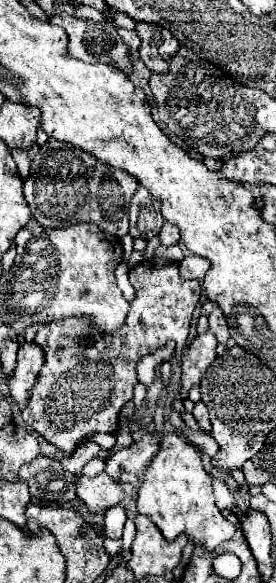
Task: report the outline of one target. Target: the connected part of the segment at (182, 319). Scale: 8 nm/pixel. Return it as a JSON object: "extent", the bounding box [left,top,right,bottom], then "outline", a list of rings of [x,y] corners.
{"extent":[23,257,202,455],"outline":[[[159,257],[145,259],[139,265],[135,265],[129,271],[129,279],[137,291],[135,301],[131,303],[131,311],[127,315],[125,325],[121,329],[117,329],[115,333],[111,333],[107,339],[99,337],[99,341],[95,345],[83,345],[83,341],[79,341],[79,339],[83,339],[85,333],[91,329],[91,321],[85,321],[85,317],[51,321],[47,325],[41,325],[35,335],[37,345],[41,345],[41,349],[45,353],[45,363],[39,371],[29,405],[23,409],[23,421],[33,431],[37,431],[45,441],[59,447],[63,453],[73,455],[75,447],[81,441],[89,439],[93,433],[115,433],[117,431],[119,411],[125,403],[129,403],[133,399],[133,387],[137,383],[135,367],[141,357],[155,353],[157,349],[165,347],[167,343],[175,343],[175,351],[181,351],[187,343],[193,311],[195,311],[202,293],[201,283],[198,280],[183,281],[179,277],[177,263],[159,259]]]}

